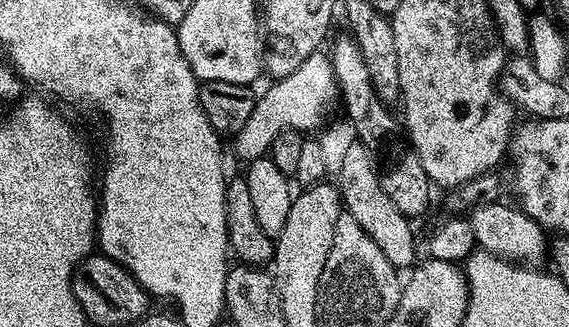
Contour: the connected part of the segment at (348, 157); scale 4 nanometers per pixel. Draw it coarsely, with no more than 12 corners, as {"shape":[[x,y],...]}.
{"shape":[[365,144],[338,169],[343,211],[398,270],[417,263],[413,221],[382,190]]}

